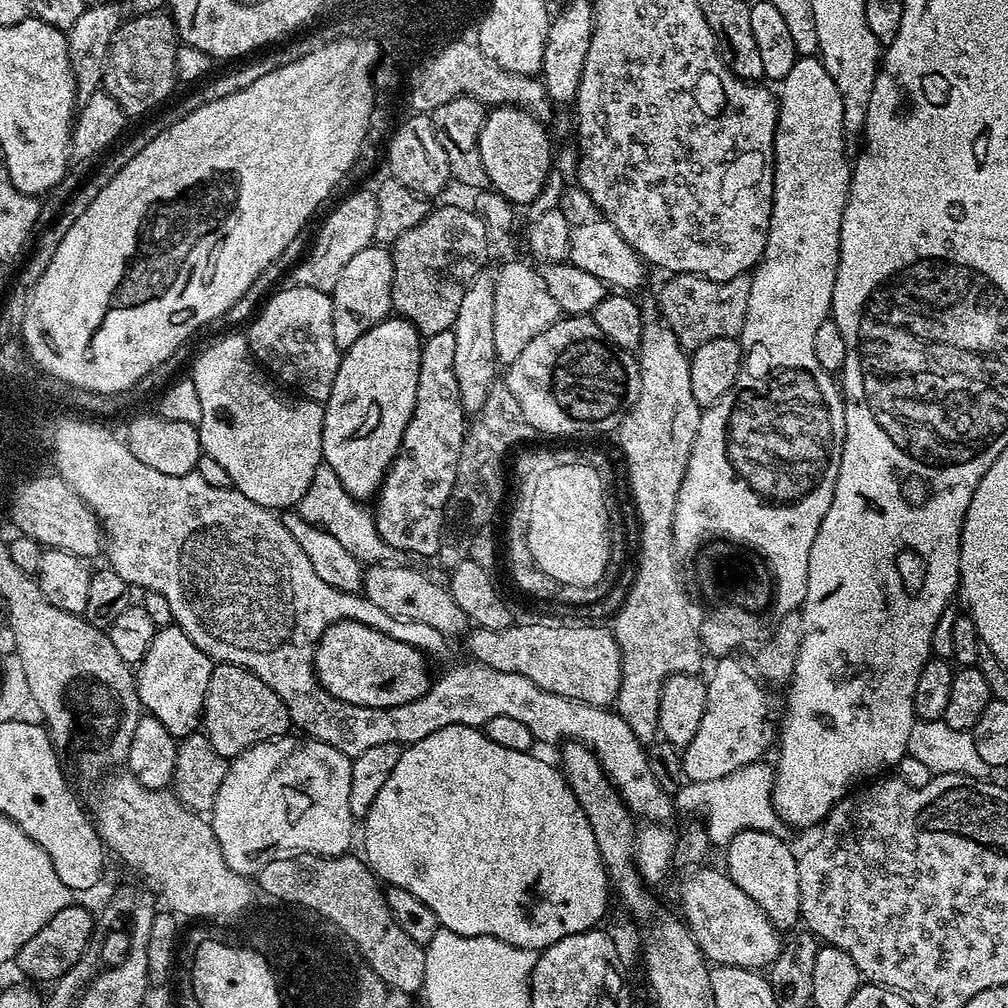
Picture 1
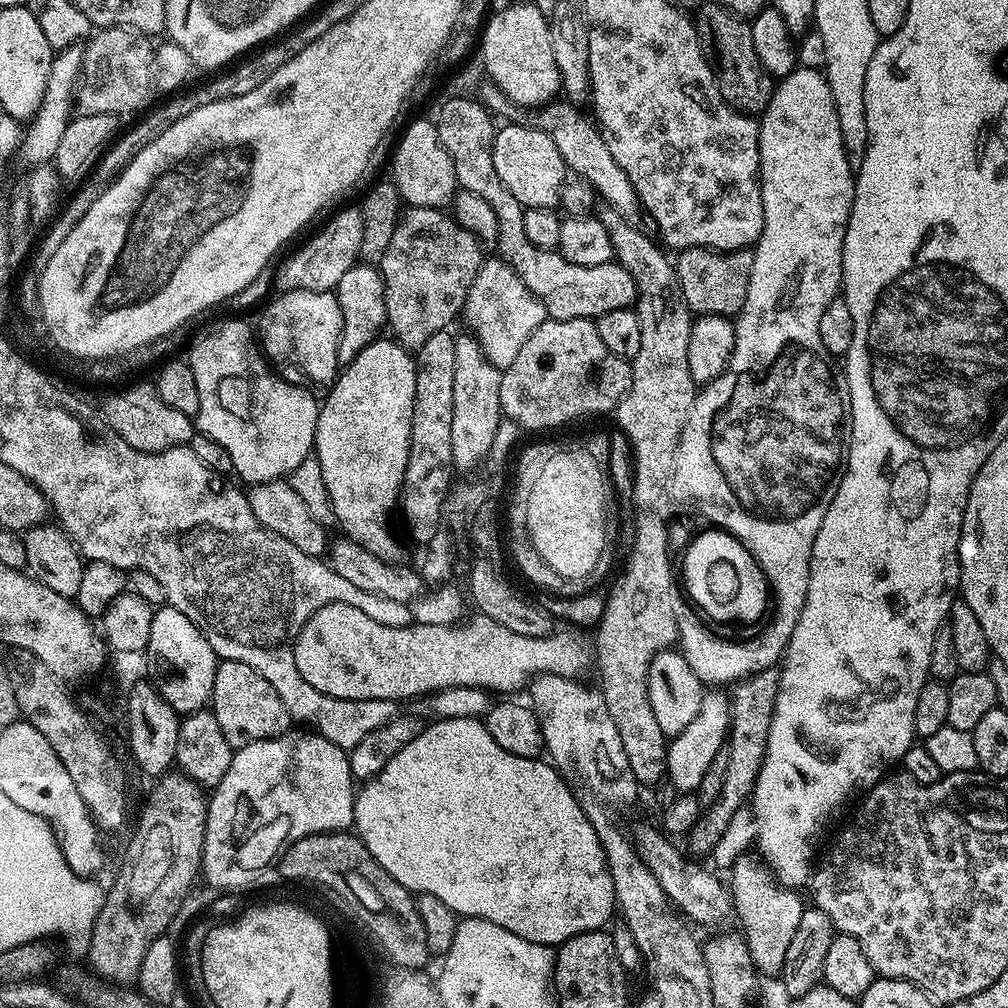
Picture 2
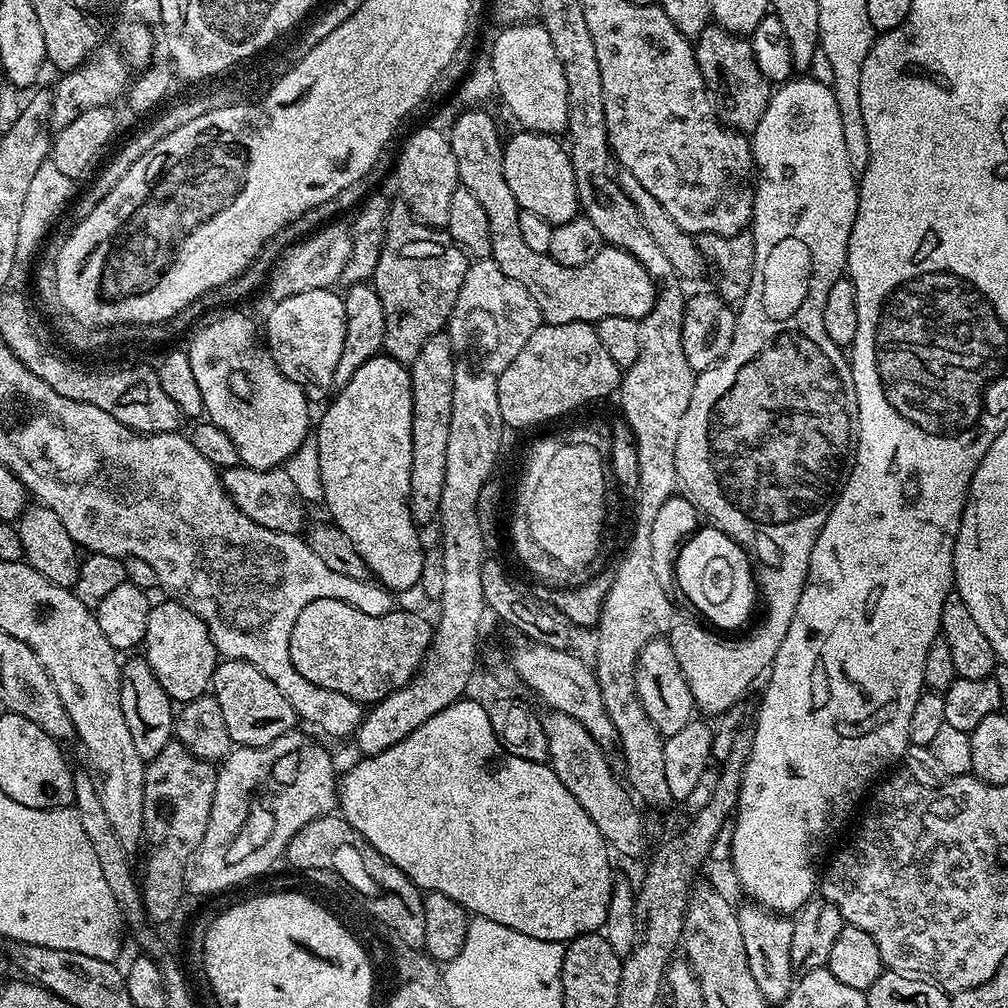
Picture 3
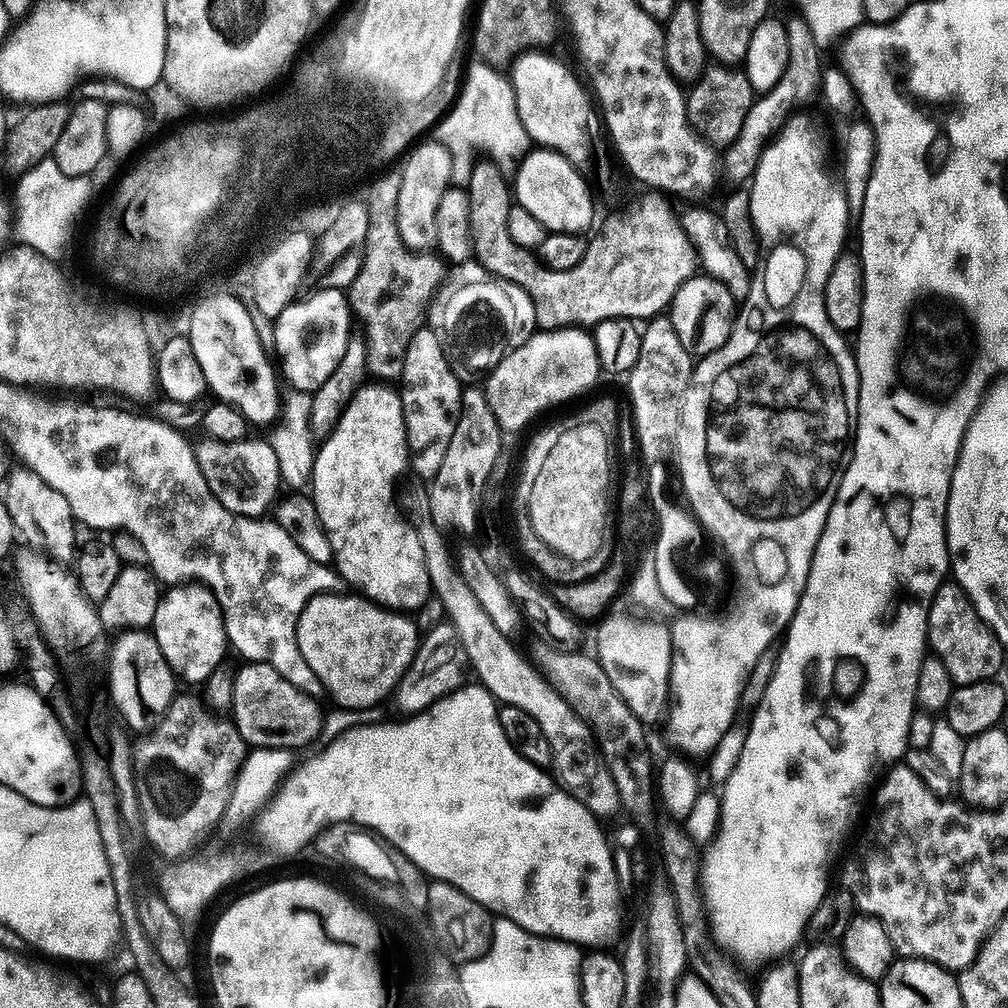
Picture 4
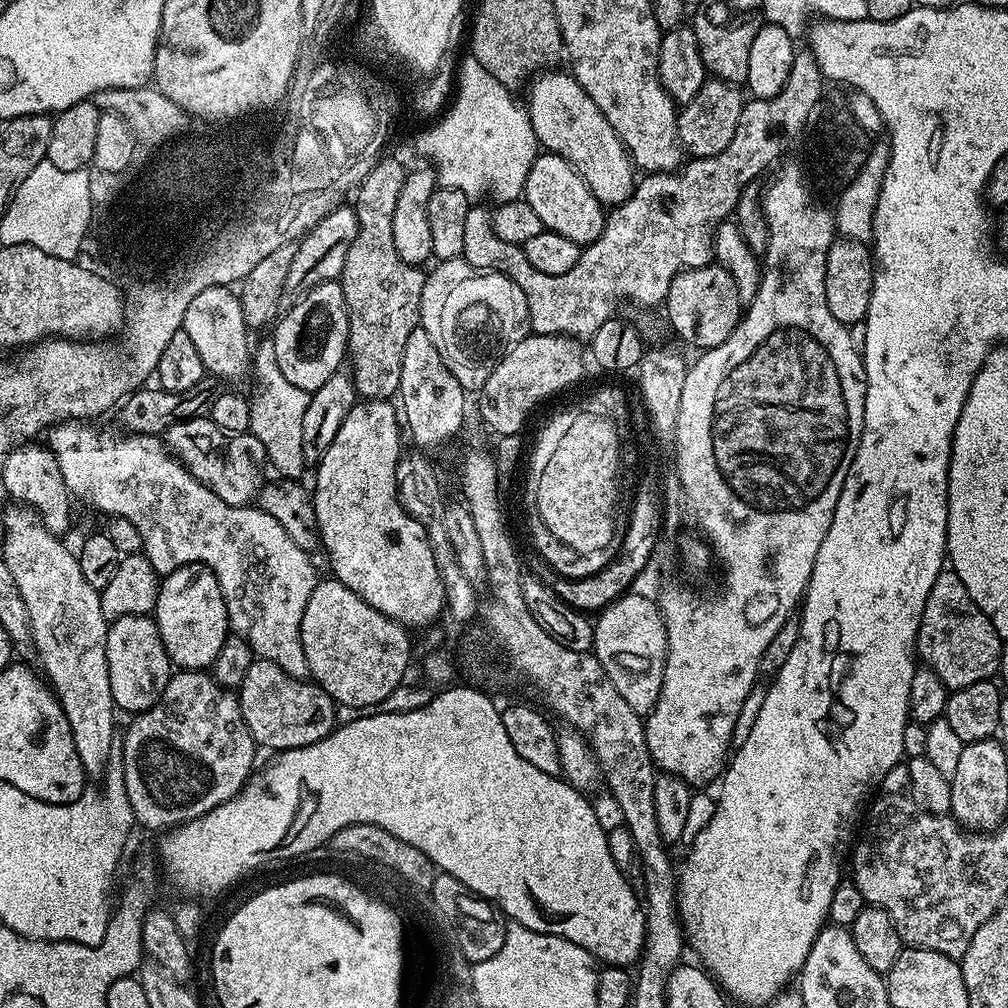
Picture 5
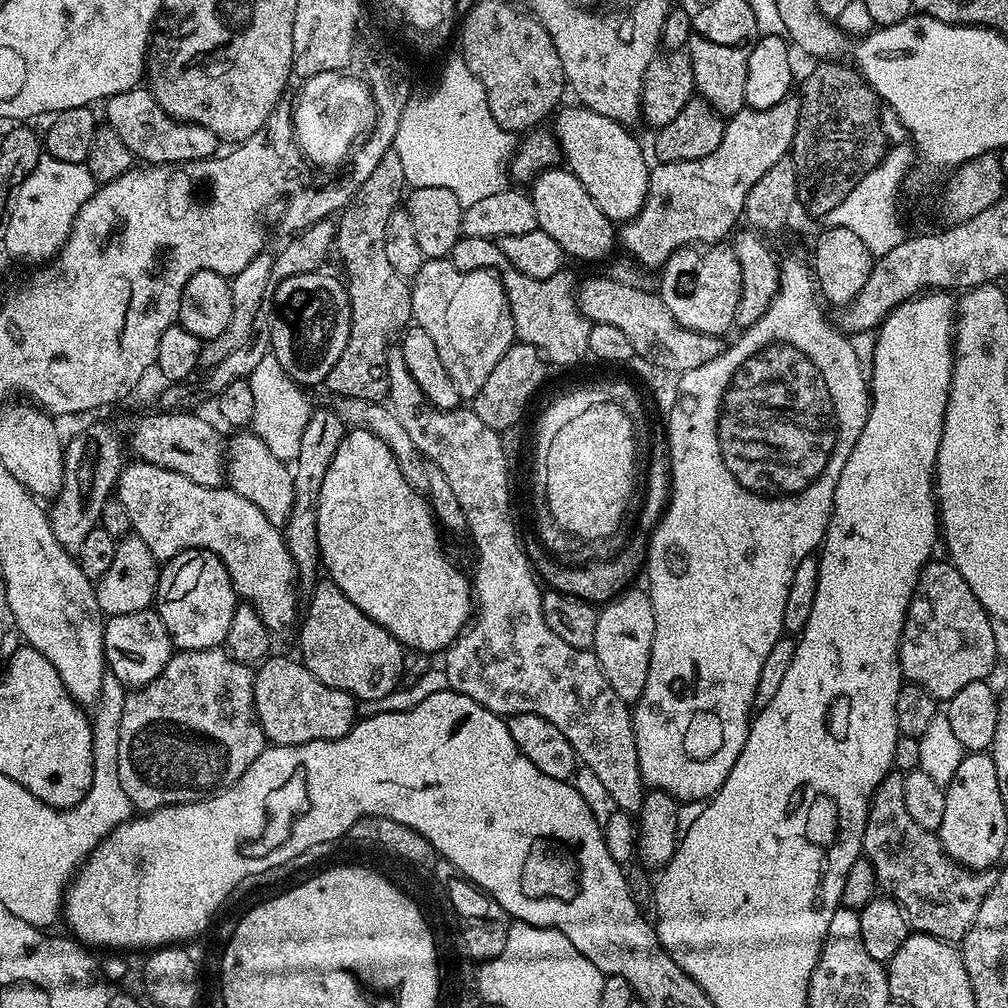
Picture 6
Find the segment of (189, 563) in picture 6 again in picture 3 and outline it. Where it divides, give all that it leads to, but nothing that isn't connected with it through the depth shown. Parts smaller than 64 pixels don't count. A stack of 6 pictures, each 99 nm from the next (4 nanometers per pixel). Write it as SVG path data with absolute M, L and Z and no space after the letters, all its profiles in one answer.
M168 599L172 600L166 601L165 604L153 603L150 618L146 622L143 647L148 648L147 662L168 696L173 702L186 705L209 691L212 676L216 672L218 653L209 625L204 625L203 618L199 616L201 613L179 599Z

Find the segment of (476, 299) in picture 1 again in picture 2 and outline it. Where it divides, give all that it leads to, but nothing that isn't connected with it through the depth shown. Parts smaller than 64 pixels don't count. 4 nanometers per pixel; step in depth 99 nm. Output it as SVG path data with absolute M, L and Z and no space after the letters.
M457 335L454 342L454 422L450 425L452 462L457 469L475 469L488 456L502 419L501 390L501 369L495 368L490 362L476 336Z

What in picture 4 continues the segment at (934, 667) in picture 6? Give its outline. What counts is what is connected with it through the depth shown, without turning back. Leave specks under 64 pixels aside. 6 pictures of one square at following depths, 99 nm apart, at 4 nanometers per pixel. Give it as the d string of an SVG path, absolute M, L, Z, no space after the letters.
M955 582L941 584L928 611L928 643L931 655L942 658L953 685L973 684L999 677L1006 650L984 619L976 613L968 596Z

